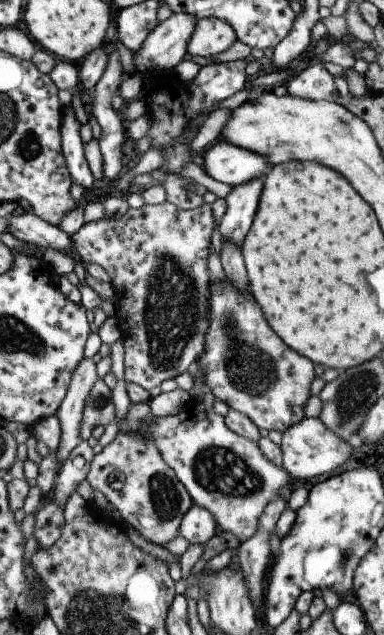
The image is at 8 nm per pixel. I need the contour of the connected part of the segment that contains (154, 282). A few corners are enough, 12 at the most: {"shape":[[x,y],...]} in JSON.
{"shape":[[165,200],[71,236],[114,289],[124,382],[196,362],[209,203]]}

